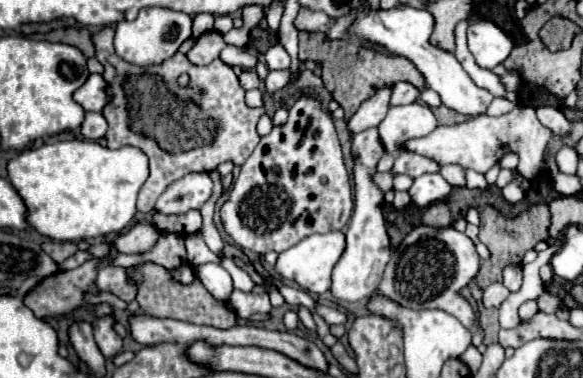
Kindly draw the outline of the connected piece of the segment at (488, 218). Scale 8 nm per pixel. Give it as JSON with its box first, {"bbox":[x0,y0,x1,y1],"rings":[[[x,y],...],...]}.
{"bbox":[477,203,549,289],"rings":[[[545,203],[531,205],[527,211],[523,211],[519,217],[513,217],[513,219],[507,219],[495,207],[485,205],[485,207],[479,207],[479,217],[481,217],[479,241],[485,243],[491,251],[491,259],[483,261],[481,271],[477,275],[477,283],[483,289],[495,281],[501,281],[501,269],[505,265],[509,265],[509,263],[519,265],[519,261],[523,259],[527,249],[533,249],[539,241],[545,241],[549,237],[549,233],[547,233],[547,229],[549,229],[549,207]]]}

